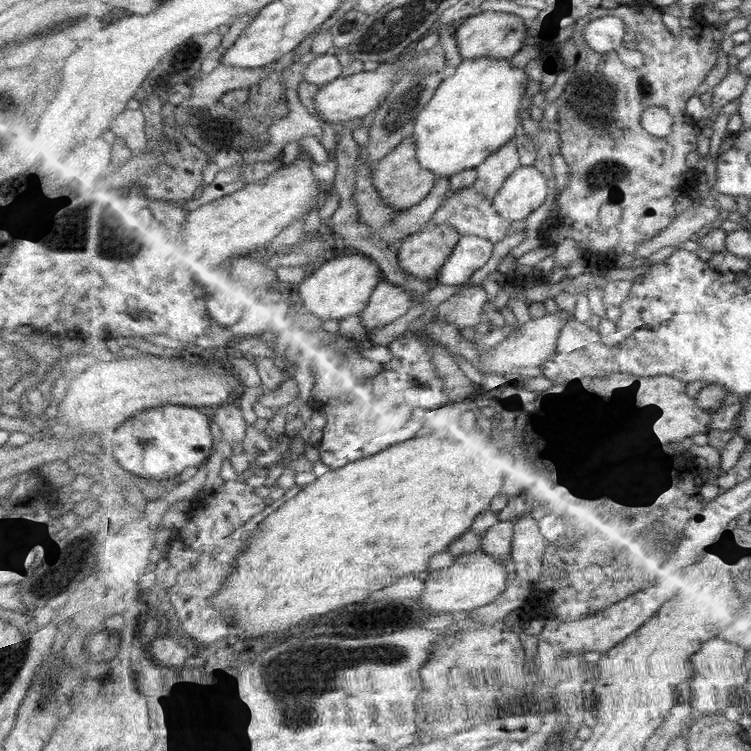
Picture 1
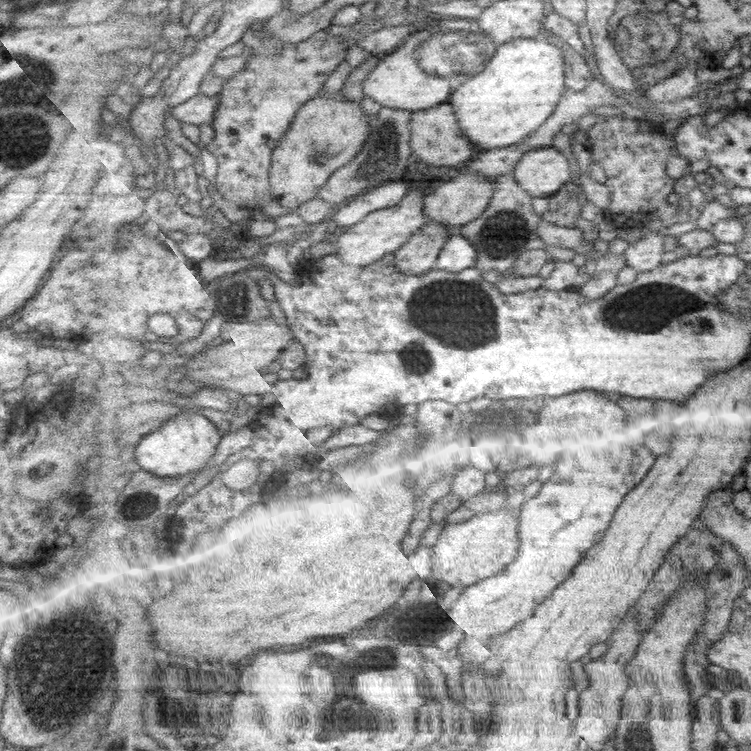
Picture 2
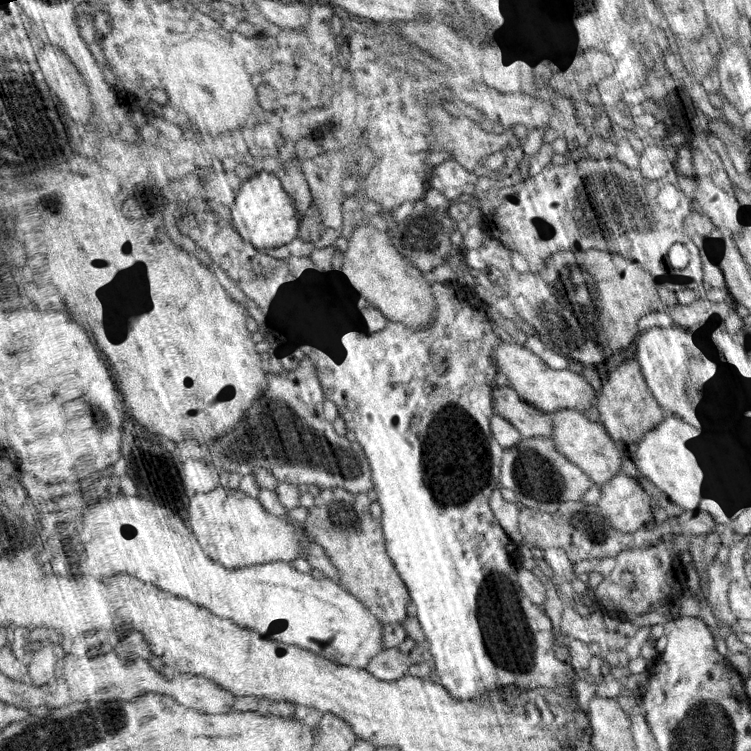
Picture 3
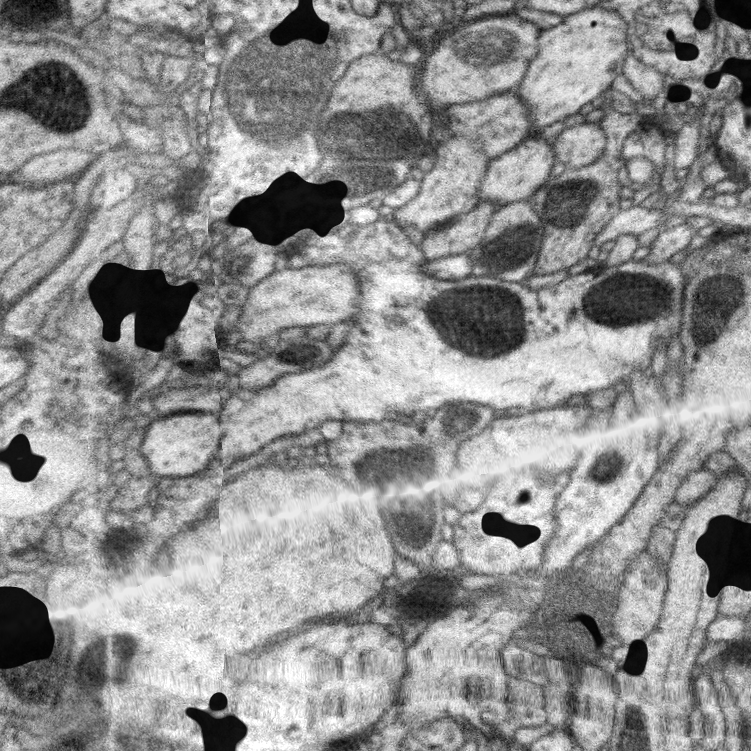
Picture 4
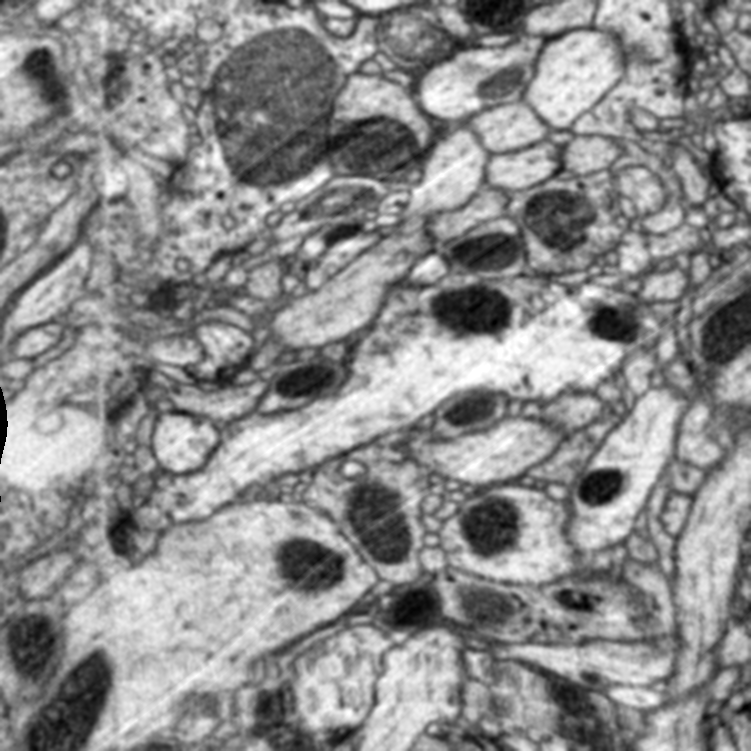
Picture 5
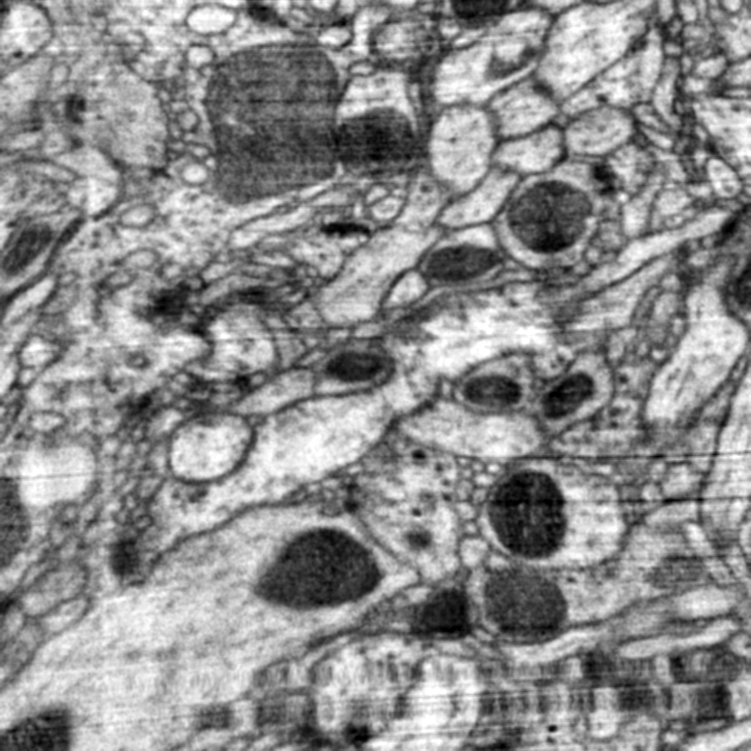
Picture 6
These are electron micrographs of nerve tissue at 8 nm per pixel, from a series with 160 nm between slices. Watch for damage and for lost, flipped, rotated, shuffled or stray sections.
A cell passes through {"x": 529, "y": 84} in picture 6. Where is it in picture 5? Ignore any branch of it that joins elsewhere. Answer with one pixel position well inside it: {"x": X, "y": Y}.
{"x": 510, "y": 128}

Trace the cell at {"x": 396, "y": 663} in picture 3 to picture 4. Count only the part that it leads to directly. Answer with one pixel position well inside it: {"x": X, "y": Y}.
{"x": 648, "y": 396}

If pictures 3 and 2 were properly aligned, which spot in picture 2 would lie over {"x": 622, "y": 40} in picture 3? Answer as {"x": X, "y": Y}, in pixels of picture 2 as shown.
{"x": 99, "y": 41}

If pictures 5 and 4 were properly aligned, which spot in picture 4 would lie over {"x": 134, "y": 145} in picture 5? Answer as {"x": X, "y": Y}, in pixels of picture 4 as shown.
{"x": 139, "y": 155}

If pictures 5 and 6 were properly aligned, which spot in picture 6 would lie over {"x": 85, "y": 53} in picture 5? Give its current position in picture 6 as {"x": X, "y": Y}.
{"x": 73, "y": 80}

